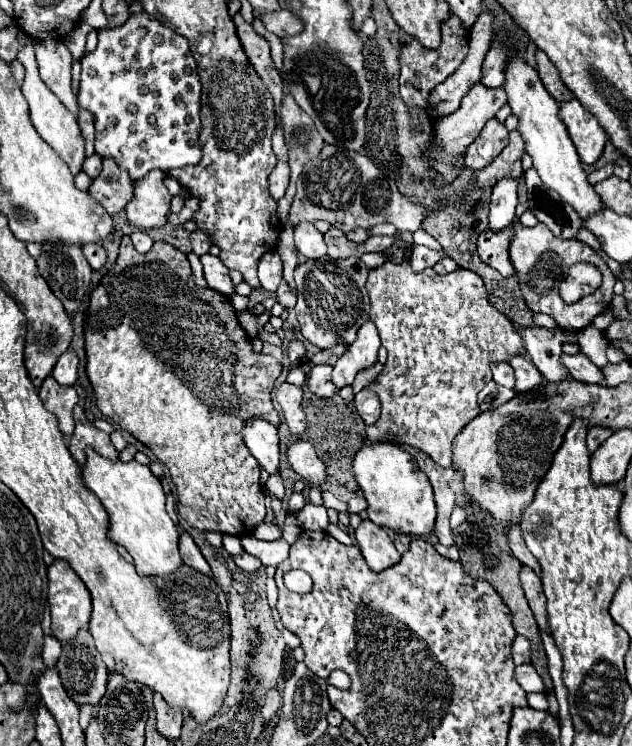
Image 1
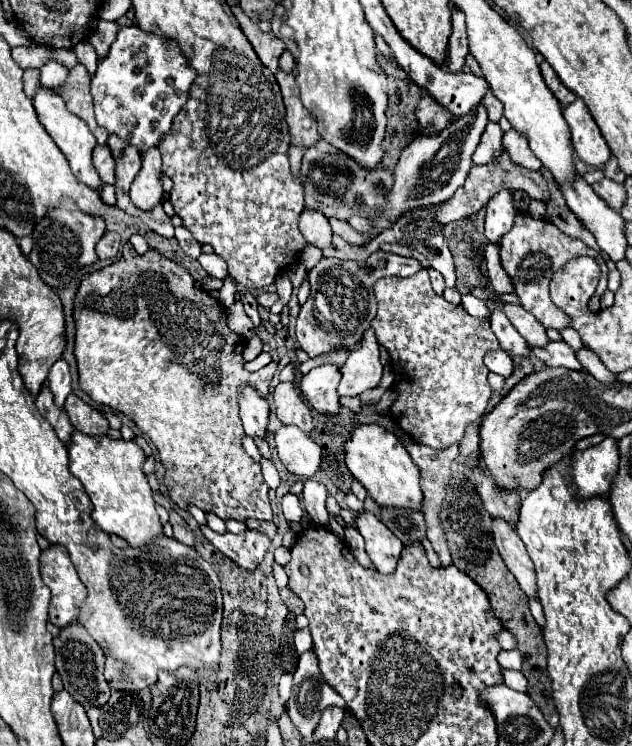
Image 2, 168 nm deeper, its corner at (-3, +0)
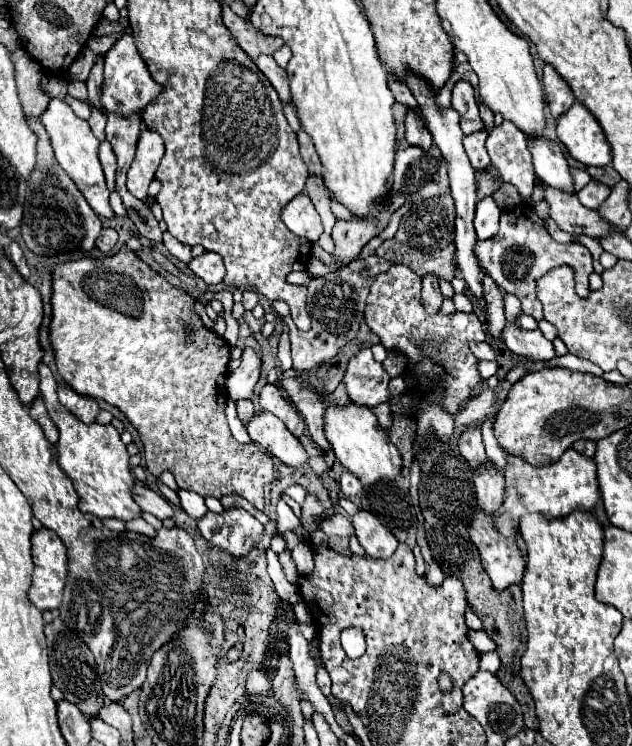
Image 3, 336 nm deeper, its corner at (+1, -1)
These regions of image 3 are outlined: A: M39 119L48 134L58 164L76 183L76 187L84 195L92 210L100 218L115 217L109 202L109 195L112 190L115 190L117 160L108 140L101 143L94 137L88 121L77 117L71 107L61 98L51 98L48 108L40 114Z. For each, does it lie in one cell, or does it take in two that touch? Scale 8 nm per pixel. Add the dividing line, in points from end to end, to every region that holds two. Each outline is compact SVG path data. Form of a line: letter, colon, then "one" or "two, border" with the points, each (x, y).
A: two, border (100, 142), (97, 156), (104, 175), (104, 181), (110, 191)

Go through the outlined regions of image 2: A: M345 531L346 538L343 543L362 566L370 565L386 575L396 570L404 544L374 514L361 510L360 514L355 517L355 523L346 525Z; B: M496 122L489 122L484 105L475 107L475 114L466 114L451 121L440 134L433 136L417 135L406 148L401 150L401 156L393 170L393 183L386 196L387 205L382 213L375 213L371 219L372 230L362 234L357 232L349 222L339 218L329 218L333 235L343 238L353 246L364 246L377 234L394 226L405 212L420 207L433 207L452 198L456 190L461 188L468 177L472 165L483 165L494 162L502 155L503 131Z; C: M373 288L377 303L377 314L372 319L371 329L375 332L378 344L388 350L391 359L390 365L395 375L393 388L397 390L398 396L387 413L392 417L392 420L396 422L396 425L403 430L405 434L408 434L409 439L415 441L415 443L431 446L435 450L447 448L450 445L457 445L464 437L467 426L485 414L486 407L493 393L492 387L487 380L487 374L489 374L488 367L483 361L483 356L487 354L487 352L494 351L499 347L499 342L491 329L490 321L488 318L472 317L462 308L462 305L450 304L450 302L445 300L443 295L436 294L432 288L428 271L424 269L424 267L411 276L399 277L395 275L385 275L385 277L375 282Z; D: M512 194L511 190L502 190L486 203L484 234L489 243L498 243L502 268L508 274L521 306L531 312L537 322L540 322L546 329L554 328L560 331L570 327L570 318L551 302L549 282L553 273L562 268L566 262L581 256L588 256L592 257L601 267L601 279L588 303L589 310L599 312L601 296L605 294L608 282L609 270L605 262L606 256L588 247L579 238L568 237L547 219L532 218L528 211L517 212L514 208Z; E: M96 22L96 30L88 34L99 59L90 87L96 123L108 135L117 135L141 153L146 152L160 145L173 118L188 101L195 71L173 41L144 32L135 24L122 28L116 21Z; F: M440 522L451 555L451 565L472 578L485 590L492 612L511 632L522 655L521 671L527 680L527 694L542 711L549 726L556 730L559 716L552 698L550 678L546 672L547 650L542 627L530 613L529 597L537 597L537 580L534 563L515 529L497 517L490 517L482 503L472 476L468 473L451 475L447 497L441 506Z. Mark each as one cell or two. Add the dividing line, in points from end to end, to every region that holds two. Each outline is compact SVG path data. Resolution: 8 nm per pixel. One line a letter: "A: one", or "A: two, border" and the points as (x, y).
A: two, border (354, 524), (364, 540), (364, 549), (369, 557), (370, 564)
B: two, border (488, 121), (473, 152), (473, 164)
C: one
D: two, border (517, 212), (513, 217), (511, 227), (498, 242)
E: two, border (119, 27), (107, 53), (99, 59)
F: two, border (493, 517), (490, 525), (493, 545), (507, 569), (528, 597)

